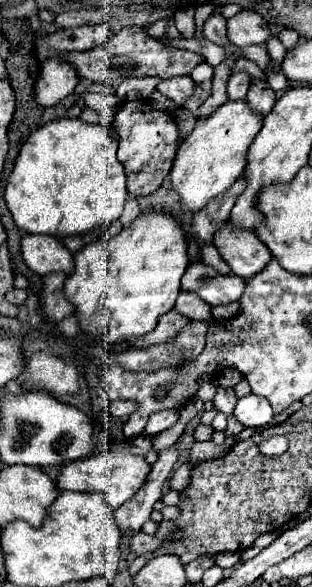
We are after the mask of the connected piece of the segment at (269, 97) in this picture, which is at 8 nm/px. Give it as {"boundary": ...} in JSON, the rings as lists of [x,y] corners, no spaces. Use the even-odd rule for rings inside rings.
{"boundary":[[[253,83],[249,87],[249,93],[247,93],[247,105],[251,107],[253,113],[265,117],[273,109],[273,105],[275,105],[273,89],[265,87],[263,83]]]}

